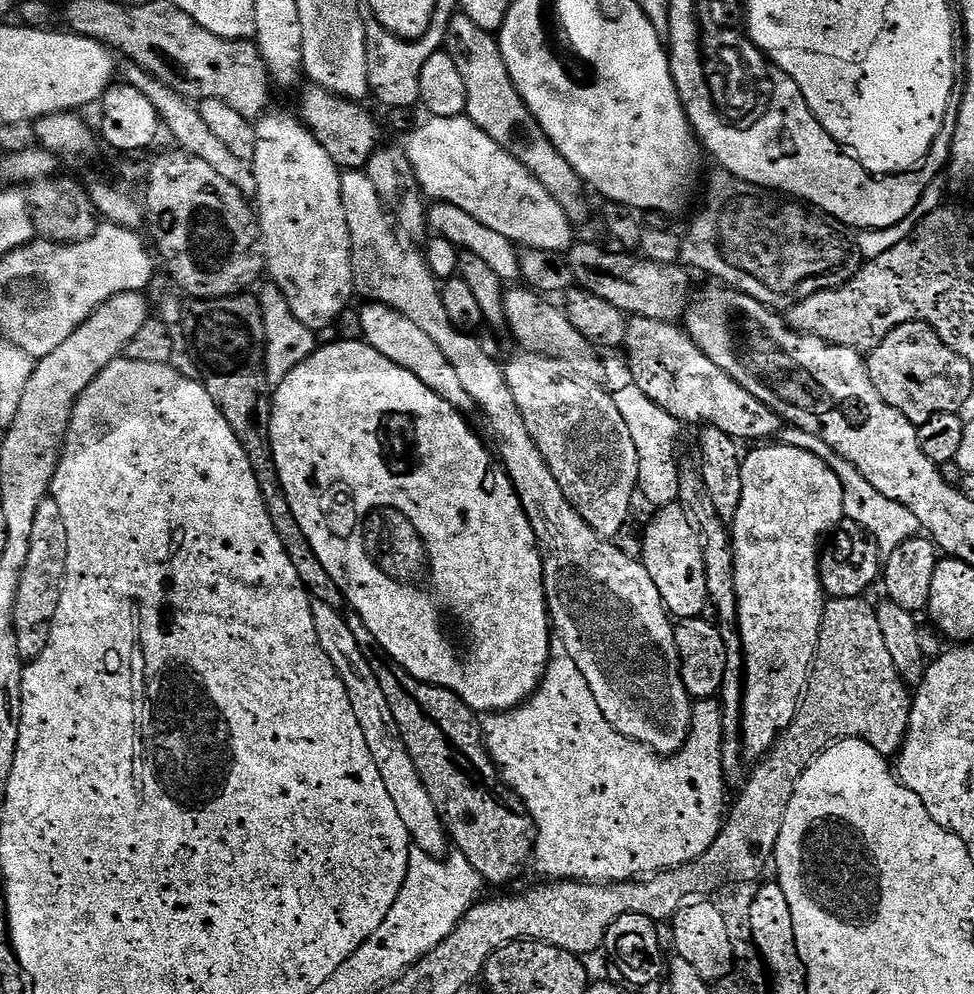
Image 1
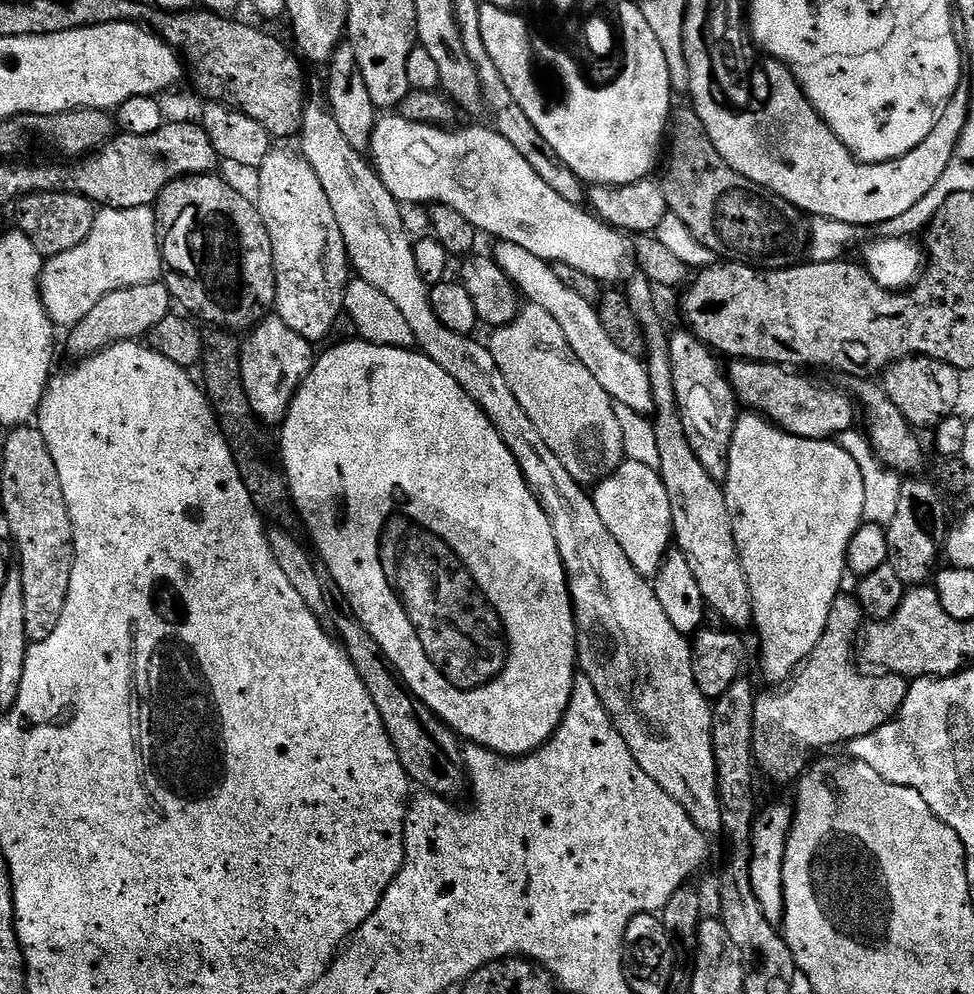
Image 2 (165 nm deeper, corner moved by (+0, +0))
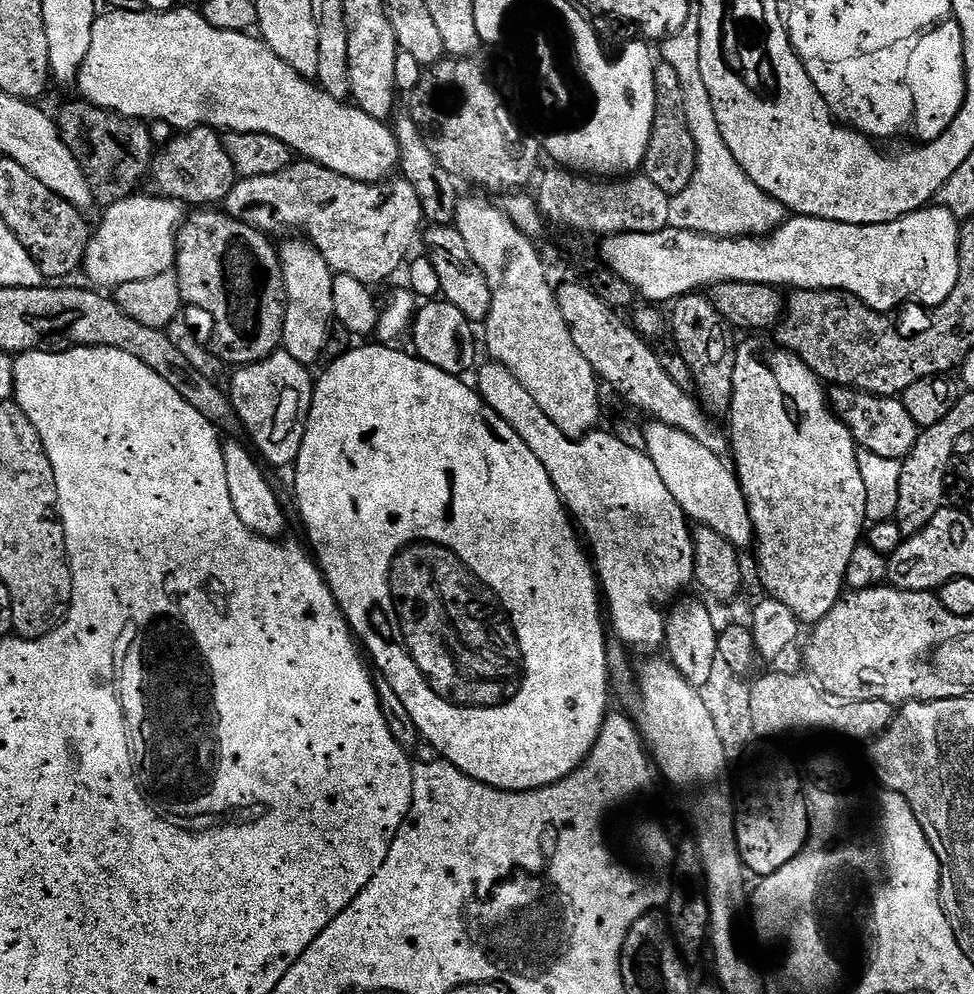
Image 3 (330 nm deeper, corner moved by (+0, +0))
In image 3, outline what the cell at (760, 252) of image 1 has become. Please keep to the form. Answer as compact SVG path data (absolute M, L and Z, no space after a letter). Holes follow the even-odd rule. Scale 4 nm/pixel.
M657 63L654 86L656 113L650 142L646 146L642 172L650 182L654 182L654 186L658 186L658 190L673 197L686 190L686 186L692 181L696 169L696 147L694 138L686 126L686 106L682 102L682 82L678 82L677 72L666 63Z

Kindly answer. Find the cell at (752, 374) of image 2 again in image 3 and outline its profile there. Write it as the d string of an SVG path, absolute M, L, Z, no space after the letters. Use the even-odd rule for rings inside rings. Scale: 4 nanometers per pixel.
M836 386L828 392L828 402L860 448L870 450L882 458L894 458L901 462L910 454L910 450L914 450L914 442L918 442L922 430L914 422L914 418L910 418L903 399L875 396L861 392L858 388Z

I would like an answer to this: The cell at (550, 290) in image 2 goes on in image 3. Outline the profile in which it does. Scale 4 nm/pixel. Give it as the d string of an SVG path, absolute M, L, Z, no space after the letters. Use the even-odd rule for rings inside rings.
M647 421L644 429L644 451L647 453L666 490L693 523L714 530L731 542L738 550L744 550L755 541L753 520L749 516L748 500L742 494L740 480L727 461L712 450L668 423ZM648 423L648 424L647 424Z

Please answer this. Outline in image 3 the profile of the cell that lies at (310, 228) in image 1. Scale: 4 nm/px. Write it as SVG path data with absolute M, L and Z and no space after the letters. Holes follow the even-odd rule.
M292 238L279 245L280 265L288 295L286 322L284 323L283 351L288 352L305 366L312 363L324 352L328 344L328 331L334 328L334 275L326 258L304 238Z

